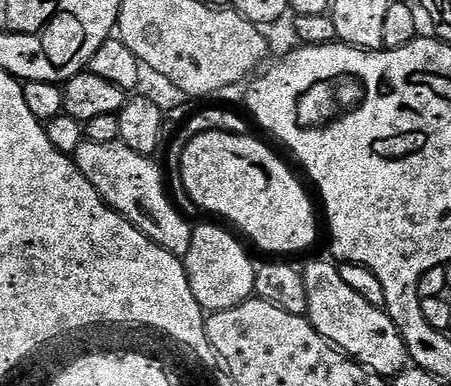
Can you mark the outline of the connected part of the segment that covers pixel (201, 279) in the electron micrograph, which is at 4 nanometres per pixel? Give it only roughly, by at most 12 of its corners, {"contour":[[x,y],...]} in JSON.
{"contour":[[196,223],[182,257],[207,314],[244,304],[256,261],[234,231]]}

